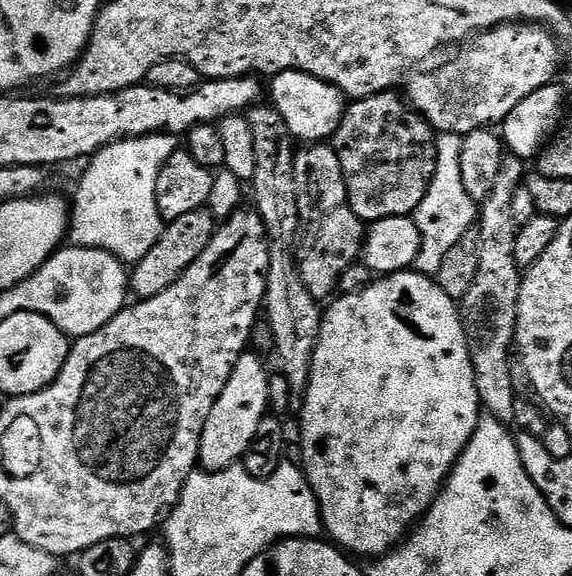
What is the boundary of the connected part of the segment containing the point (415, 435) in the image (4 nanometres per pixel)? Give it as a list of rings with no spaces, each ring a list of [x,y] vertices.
[[[415,270],[384,274],[373,279],[359,292],[341,295],[339,299],[333,299],[323,309],[324,321],[320,327],[318,346],[314,350],[314,362],[310,369],[308,389],[303,397],[304,406],[298,412],[300,444],[304,447],[302,467],[314,490],[316,501],[320,504],[320,517],[324,520],[324,532],[332,535],[331,539],[345,553],[357,552],[360,556],[379,558],[401,543],[413,525],[435,502],[436,495],[440,493],[445,480],[448,479],[456,464],[456,459],[462,454],[462,450],[470,442],[478,426],[482,415],[482,405],[476,389],[476,375],[472,369],[472,359],[468,353],[464,321],[460,318],[457,301],[452,300],[450,294],[446,294],[446,290],[442,290],[431,275],[424,275]]]

